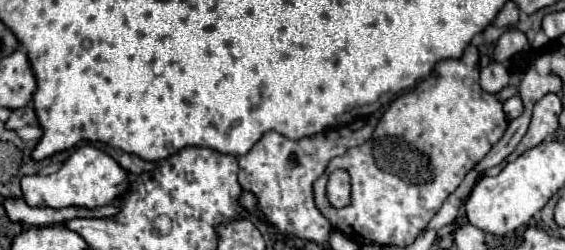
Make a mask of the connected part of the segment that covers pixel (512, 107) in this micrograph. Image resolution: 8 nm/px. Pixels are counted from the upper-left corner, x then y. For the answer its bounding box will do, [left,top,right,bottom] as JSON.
[504,95,524,121]

